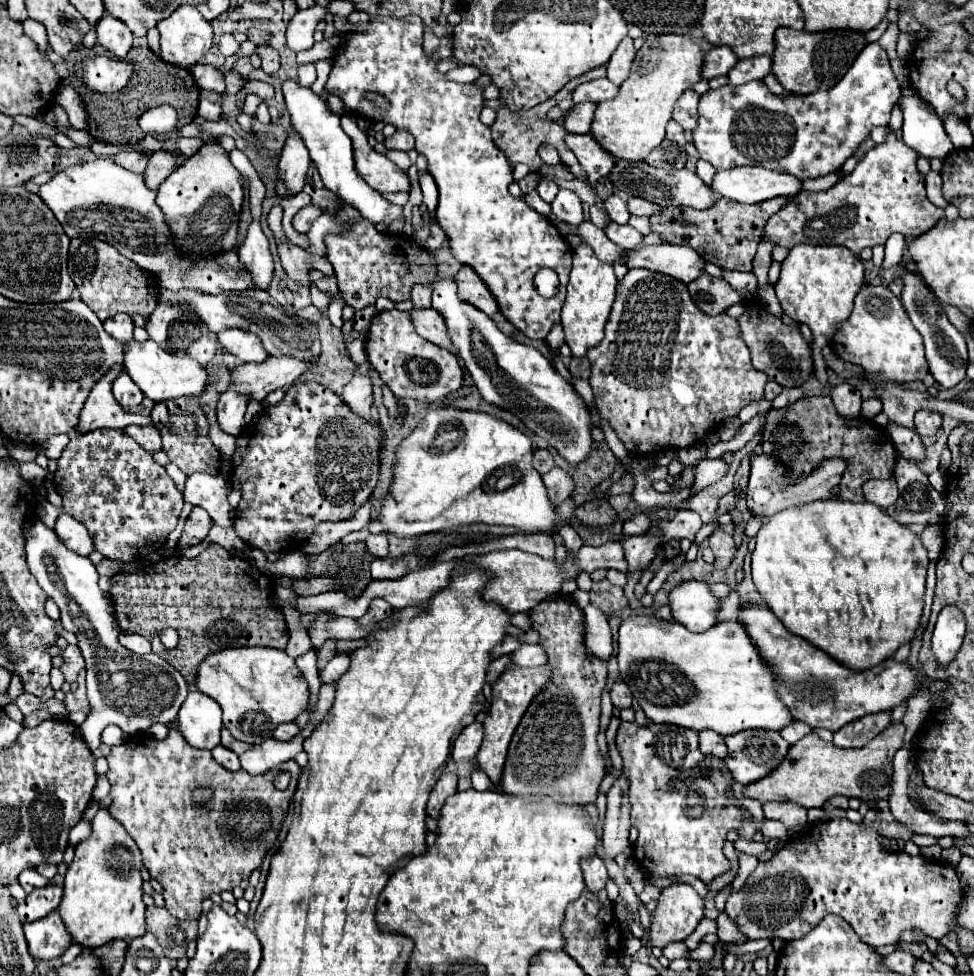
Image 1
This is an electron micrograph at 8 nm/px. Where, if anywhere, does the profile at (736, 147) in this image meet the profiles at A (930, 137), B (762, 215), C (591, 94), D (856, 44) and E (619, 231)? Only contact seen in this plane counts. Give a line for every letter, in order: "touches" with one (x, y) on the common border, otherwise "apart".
A: touches (901, 95)
B: apart
C: apart
D: touches (836, 83)
E: apart

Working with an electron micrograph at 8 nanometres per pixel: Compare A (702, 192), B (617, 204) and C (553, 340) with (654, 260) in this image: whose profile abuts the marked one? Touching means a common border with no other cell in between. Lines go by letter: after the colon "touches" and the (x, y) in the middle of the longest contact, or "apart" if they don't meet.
A: apart
B: apart
C: apart

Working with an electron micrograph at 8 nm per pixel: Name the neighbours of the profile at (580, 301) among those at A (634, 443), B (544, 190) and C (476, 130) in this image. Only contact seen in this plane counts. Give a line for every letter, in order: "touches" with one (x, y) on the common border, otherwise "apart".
A: touches (607, 319)
B: apart
C: touches (566, 285)

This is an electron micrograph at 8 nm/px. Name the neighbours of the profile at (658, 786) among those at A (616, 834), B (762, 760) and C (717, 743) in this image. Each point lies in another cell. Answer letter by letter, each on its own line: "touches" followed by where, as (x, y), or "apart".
A: touches (628, 798)
B: touches (729, 770)
C: touches (706, 753)

